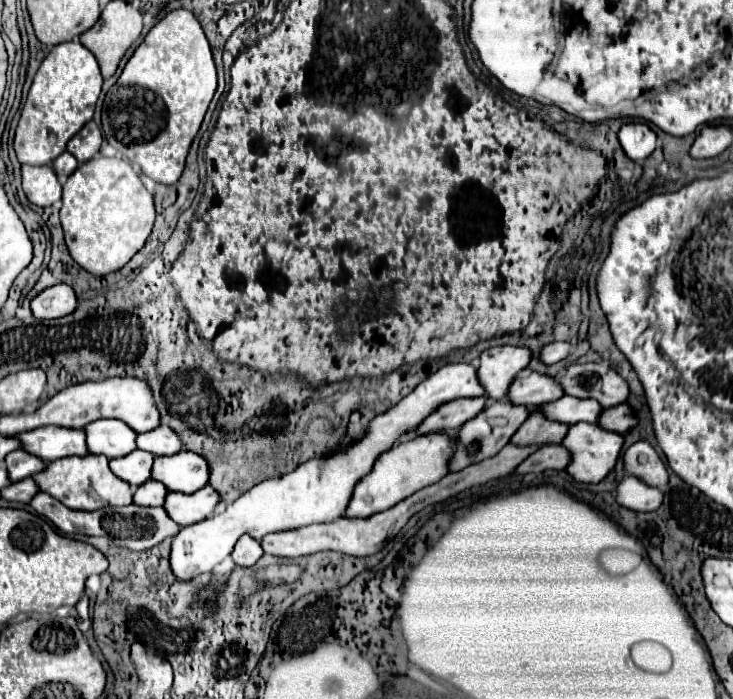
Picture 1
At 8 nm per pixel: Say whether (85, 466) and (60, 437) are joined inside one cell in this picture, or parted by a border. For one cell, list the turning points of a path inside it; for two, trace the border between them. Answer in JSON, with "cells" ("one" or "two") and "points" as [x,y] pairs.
{"cells":"two","points":[[47,464],[52,463],[52,461],[57,461],[66,457],[85,457],[89,454]]}

